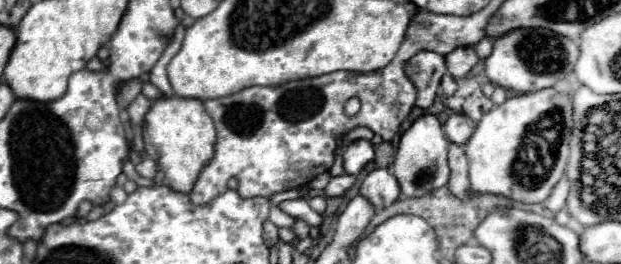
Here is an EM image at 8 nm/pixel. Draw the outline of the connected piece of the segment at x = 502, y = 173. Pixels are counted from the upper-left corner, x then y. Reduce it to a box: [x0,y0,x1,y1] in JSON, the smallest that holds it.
[465,88,573,202]

